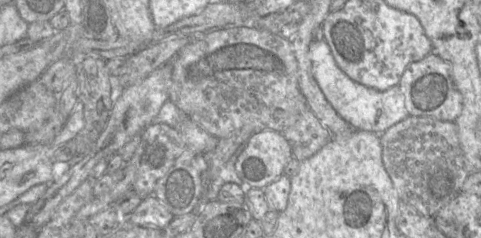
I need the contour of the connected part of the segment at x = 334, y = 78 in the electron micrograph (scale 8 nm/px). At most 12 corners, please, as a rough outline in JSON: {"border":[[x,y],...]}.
{"border":[[325,39],[309,52],[326,100],[380,135],[409,115],[398,85],[378,91],[339,68]]}

